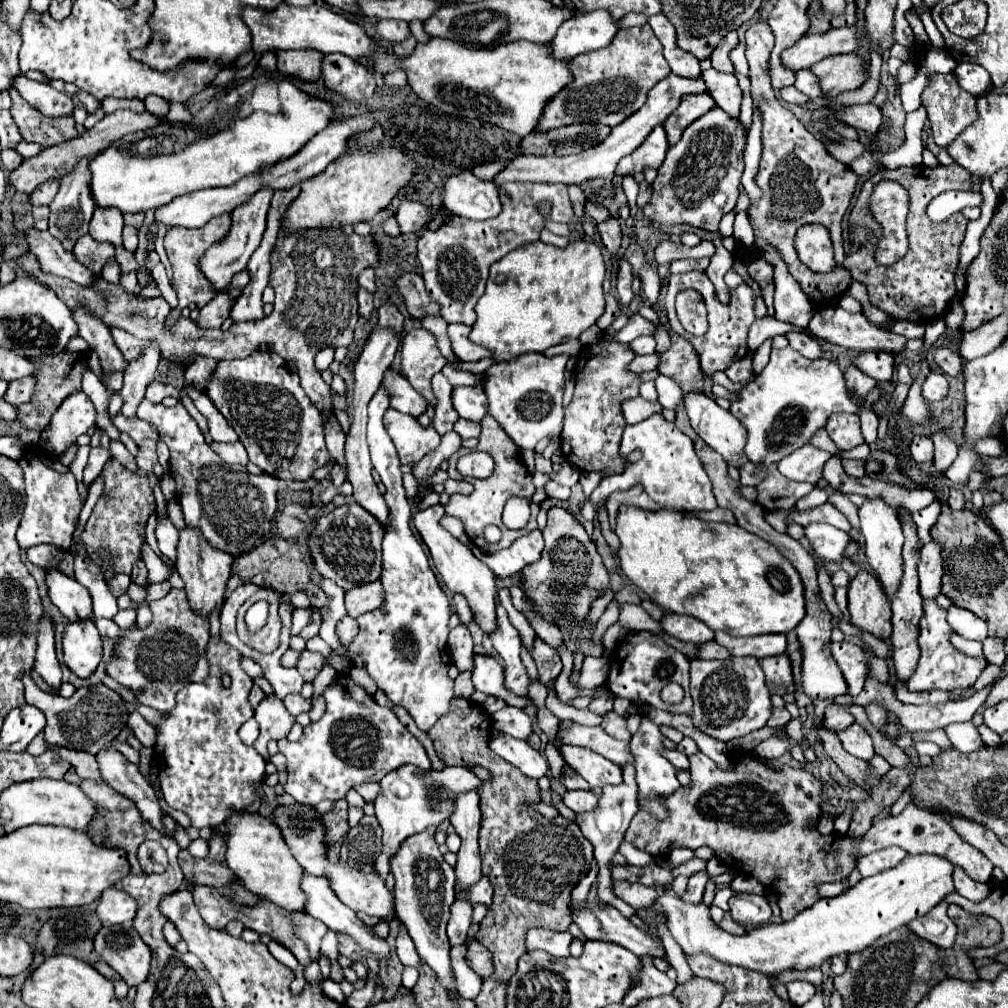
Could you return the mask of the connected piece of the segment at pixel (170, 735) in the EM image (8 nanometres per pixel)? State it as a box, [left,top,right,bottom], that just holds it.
[153,636,265,828]

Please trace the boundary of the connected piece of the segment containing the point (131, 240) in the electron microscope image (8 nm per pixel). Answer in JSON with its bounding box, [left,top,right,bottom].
[123,224,137,252]

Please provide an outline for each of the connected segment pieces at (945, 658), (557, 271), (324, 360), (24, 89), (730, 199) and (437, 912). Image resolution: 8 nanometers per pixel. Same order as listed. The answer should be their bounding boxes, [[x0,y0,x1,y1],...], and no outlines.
[[907,600,987,692],[471,240,605,362],[315,348,335,372],[13,76,75,118],[643,108,745,232],[393,828,455,990]]

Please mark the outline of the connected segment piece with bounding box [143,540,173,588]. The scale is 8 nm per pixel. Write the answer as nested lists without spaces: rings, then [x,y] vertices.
[[[147,540],[143,542],[143,558],[145,558],[145,564],[147,564],[147,568],[149,568],[146,588],[151,584],[169,580],[169,576],[171,576],[173,570],[153,552],[153,548],[147,544]]]

